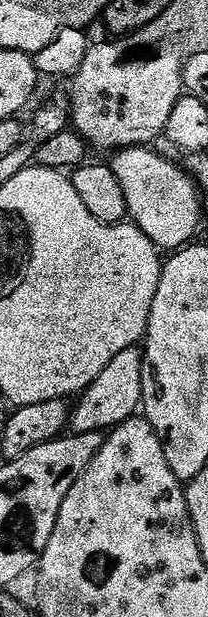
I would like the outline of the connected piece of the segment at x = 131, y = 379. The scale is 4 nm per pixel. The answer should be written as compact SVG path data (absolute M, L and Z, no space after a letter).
M139 352L121 353L105 368L105 372L101 372L101 376L97 378L95 383L88 389L83 391L78 399L79 407L70 415L70 429L76 430L79 436L95 436L98 430L110 432L116 426L122 426L124 422L128 422L130 418L136 417L140 413L141 403L143 400L143 356Z

